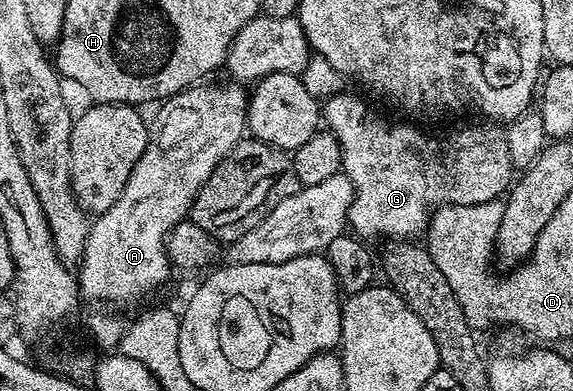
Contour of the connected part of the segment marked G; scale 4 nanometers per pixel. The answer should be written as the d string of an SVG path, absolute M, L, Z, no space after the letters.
M335 93L323 100L322 119L327 130L331 131L338 141L343 174L350 177L356 190L348 210L348 227L361 240L407 240L425 228L429 222L430 209L437 205L468 206L496 201L509 190L514 179L514 168L510 161L508 143L504 140L504 131L496 128L499 126L464 127L461 131L450 132L445 139L431 139L430 136L424 135L422 128L412 124L415 122L391 123L386 116L379 115L372 107L367 107L358 96L342 94Z

